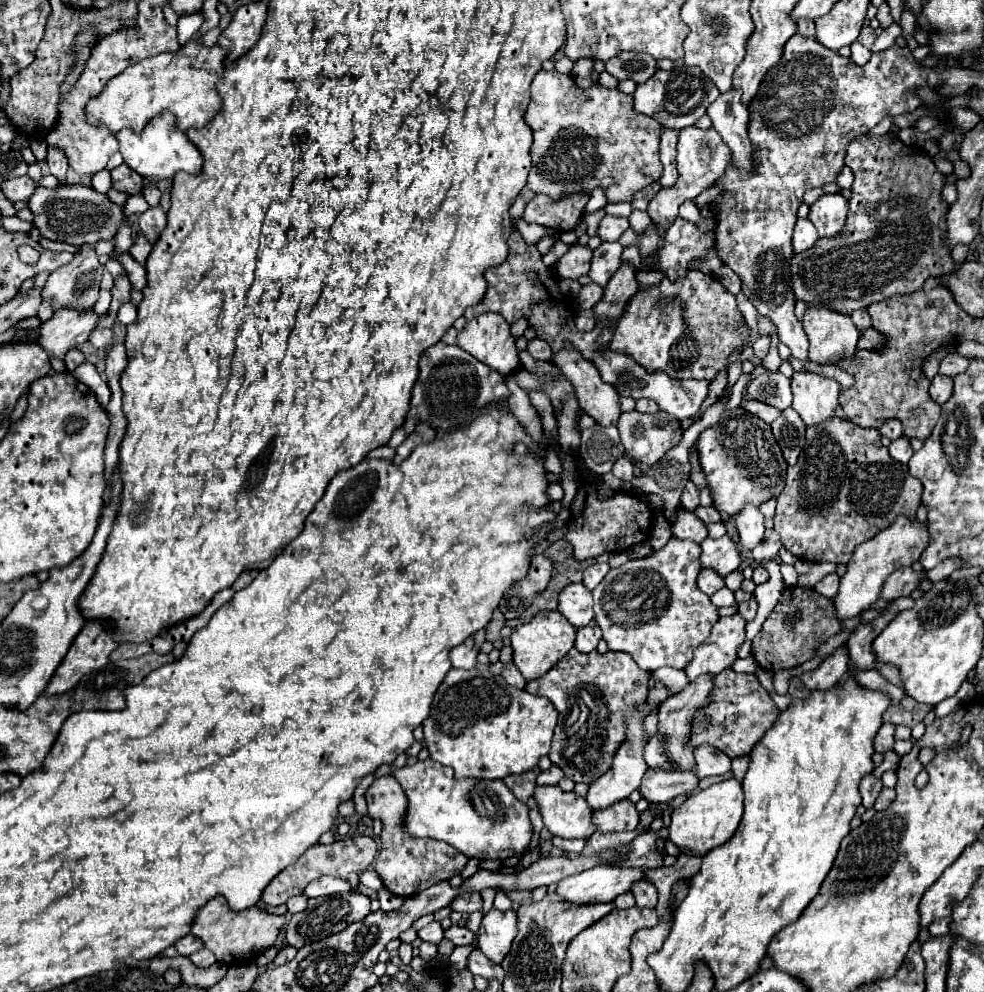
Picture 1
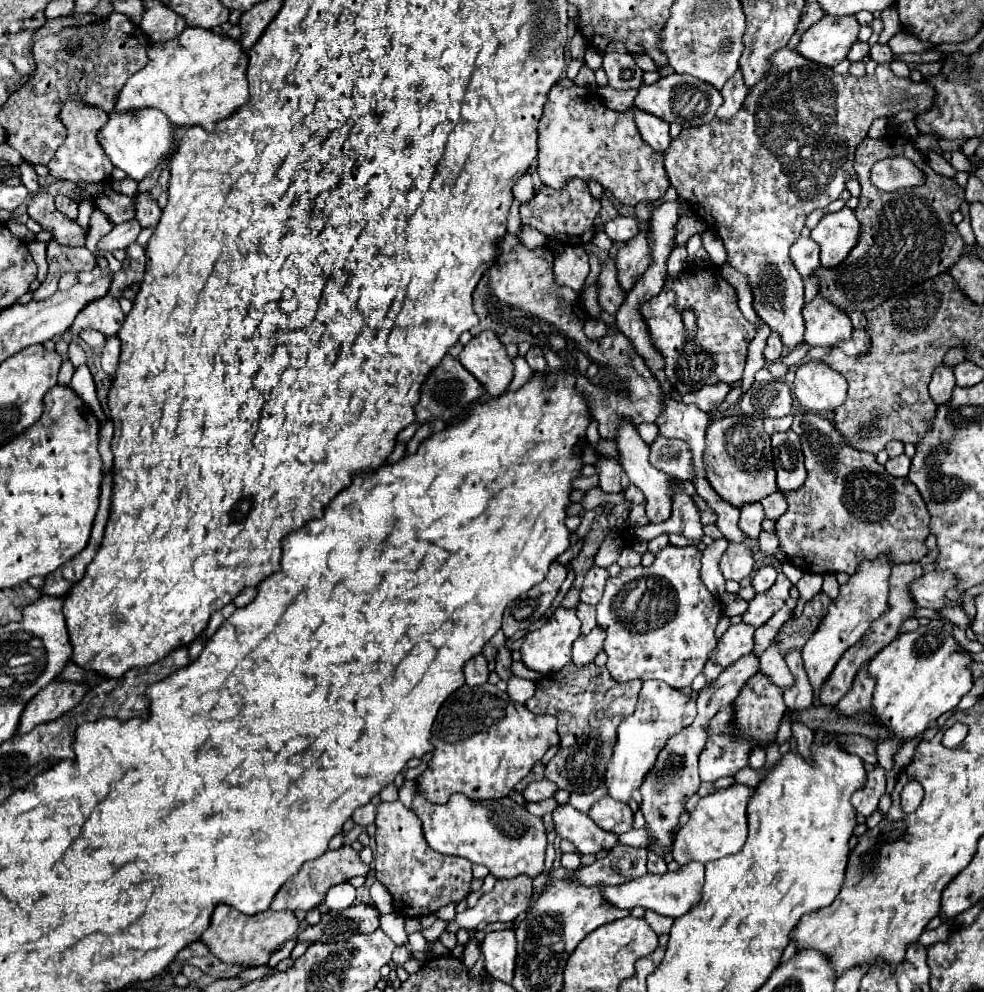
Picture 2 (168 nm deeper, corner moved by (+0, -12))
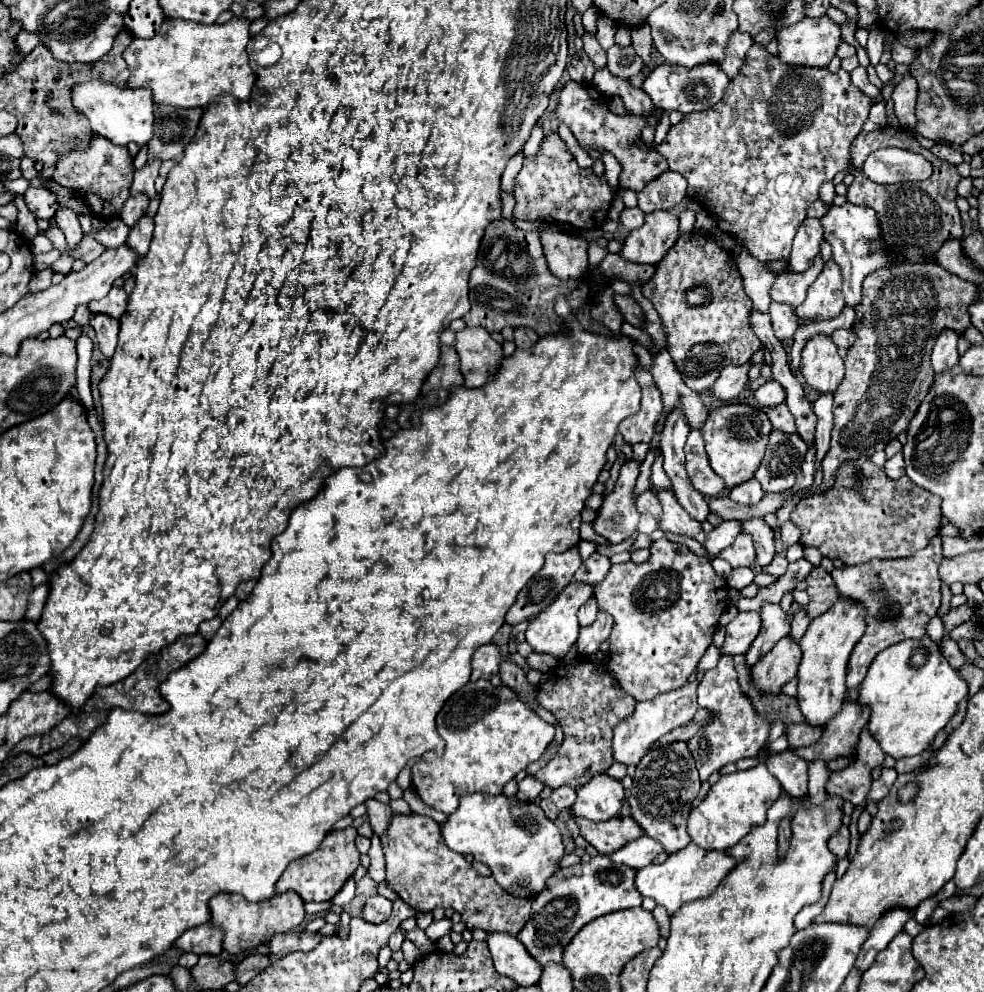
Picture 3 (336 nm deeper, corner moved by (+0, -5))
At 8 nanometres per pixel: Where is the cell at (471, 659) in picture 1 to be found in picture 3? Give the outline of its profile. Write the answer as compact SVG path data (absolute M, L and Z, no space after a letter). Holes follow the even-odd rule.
M484 644L476 650L474 658L472 658L472 682L484 678L484 680L490 680L494 674L498 674L500 670L500 664L504 662L502 654L500 654L500 648L496 644Z

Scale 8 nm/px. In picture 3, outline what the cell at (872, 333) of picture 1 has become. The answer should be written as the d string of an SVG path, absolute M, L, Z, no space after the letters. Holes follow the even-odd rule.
M836 330L832 334L832 340L834 340L834 344L838 348L850 348L854 344L854 340L856 340L856 334L852 330Z

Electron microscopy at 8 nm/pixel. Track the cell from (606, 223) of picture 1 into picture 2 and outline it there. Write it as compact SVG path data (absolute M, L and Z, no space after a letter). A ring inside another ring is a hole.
M616 217L604 225L604 233L614 241L614 243L626 243L634 235L638 235L638 223L632 217Z

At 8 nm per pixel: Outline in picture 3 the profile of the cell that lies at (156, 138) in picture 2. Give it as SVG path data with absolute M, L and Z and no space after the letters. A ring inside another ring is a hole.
M88 80L82 84L74 84L72 104L90 120L92 132L110 140L112 144L136 142L140 146L146 146L154 134L154 102L150 88L120 88L104 80Z

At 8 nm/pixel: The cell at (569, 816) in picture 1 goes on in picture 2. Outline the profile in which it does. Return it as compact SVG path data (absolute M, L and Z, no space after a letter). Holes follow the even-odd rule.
M556 805L552 811L554 831L560 839L576 845L580 853L598 853L602 849L612 849L618 843L618 835L600 831L586 813L576 811L572 805Z

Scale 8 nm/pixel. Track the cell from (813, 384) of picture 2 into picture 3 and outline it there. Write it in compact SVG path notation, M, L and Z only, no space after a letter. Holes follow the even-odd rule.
M816 334L802 348L800 374L820 394L834 392L844 378L844 362L830 336Z

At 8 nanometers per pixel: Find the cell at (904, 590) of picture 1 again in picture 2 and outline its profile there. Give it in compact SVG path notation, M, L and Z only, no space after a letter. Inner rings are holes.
M932 571L922 575L920 579L914 579L908 591L918 607L940 609L944 607L946 591L952 589L954 585L956 585L956 579L954 575L950 575L950 571Z

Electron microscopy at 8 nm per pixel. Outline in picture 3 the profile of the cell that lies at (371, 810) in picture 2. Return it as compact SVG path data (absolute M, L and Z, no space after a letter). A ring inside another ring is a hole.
M366 800L366 806L368 806L368 820L374 828L374 832L378 836L382 836L382 832L386 832L388 824L390 824L390 816L394 816L394 812L390 810L388 804L382 804L378 800Z

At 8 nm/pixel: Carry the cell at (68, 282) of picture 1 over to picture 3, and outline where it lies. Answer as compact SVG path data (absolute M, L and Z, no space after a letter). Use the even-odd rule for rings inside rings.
M138 194L138 196L130 196L120 212L120 218L128 224L128 226L134 226L144 214L146 214L146 208L150 204L150 198L146 194Z

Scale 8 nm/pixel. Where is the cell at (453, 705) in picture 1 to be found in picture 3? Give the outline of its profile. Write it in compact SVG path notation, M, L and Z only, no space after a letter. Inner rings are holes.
M478 680L478 682L468 682L462 690L452 694L444 708L440 710L438 718L438 734L446 740L446 750L440 756L438 762L429 764L423 759L412 767L412 786L416 794L428 804L430 808L442 810L446 814L456 812L460 798L474 794L474 792L484 792L484 794L502 794L502 788L508 780L512 780L518 772L526 770L526 766L534 760L538 760L546 746L554 738L554 726L544 722L538 714L530 712L526 704L522 704L510 688L504 686L492 686L488 680ZM504 692L512 696L504 696Z

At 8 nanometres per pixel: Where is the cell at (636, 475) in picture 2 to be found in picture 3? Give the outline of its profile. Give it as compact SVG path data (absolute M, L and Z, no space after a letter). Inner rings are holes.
M654 490L658 494L658 500L664 508L664 516L660 520L660 528L662 530L672 530L684 536L690 536L694 540L698 540L700 544L706 540L706 532L702 528L702 524L698 520L694 520L680 504L678 500L674 500L674 494L668 490Z

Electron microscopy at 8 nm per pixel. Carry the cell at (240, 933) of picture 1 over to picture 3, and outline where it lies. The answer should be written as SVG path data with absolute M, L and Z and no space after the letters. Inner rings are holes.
M284 892L274 894L270 900L264 902L248 902L244 896L230 896L230 894L218 894L210 898L210 910L212 910L212 924L220 930L224 930L224 950L228 954L240 954L250 952L266 940L266 936L272 936L276 932L292 932L304 922L304 902L296 892Z

